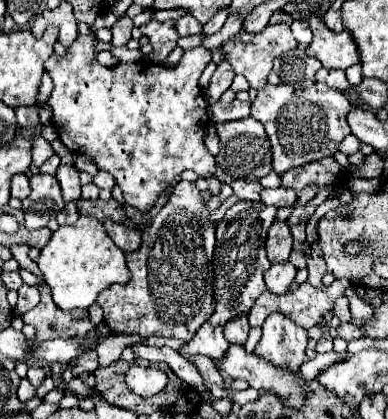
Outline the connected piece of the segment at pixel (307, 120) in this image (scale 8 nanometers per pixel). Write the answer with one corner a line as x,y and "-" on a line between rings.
315,82
307,90
295,90
287,84
267,84
253,100
251,116
263,122
267,130
273,150
273,170
277,174
285,174
291,168
319,160
323,156
333,156
333,152
339,150
343,138
351,134
345,120
349,110
351,102
345,98
345,94
321,82

